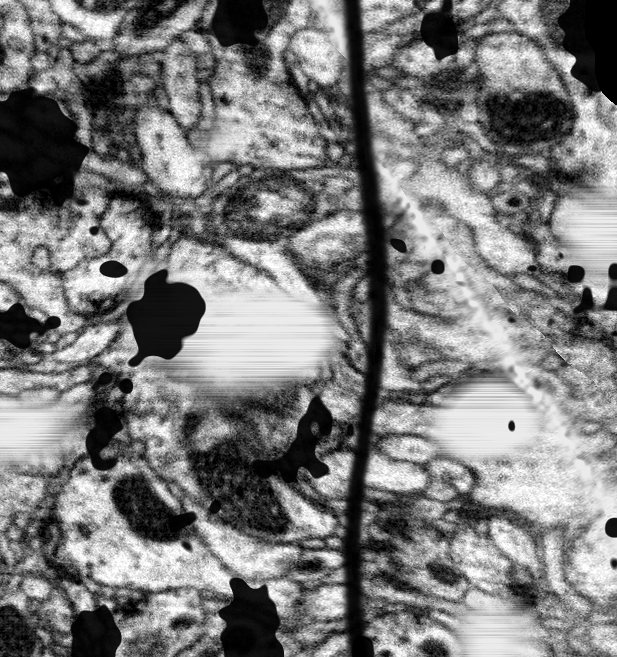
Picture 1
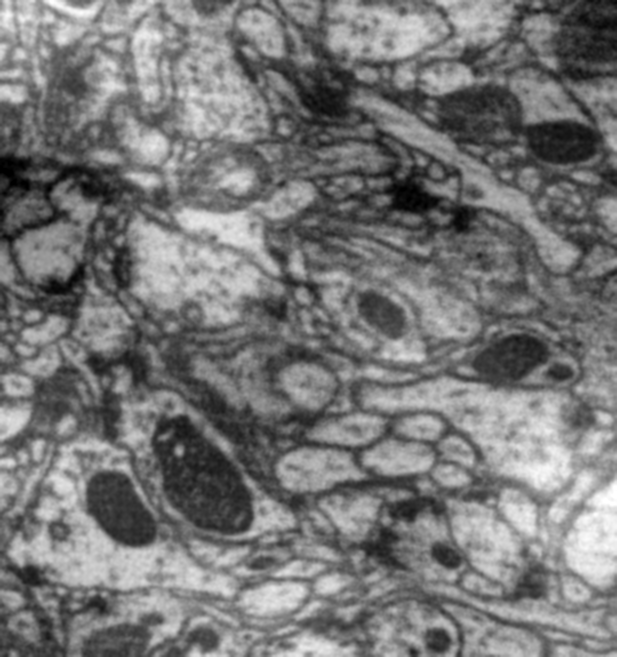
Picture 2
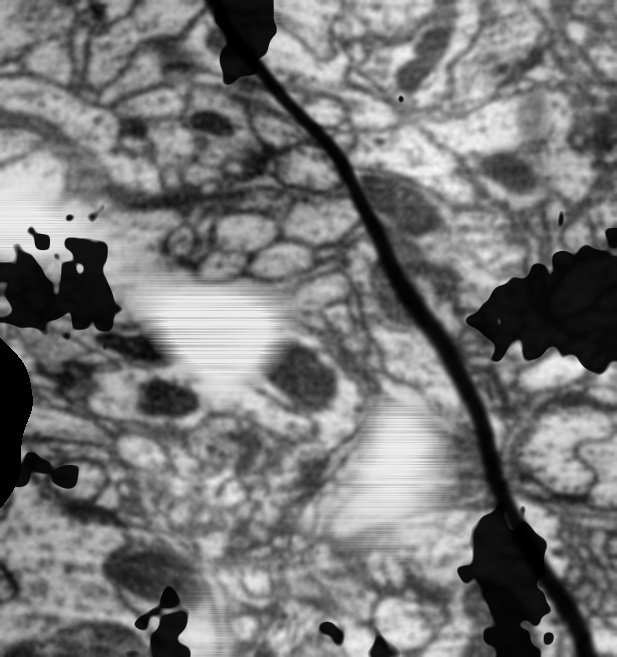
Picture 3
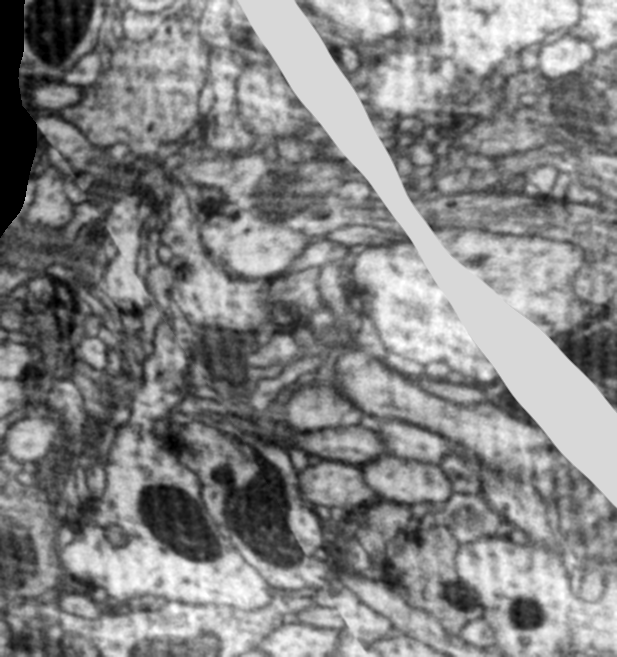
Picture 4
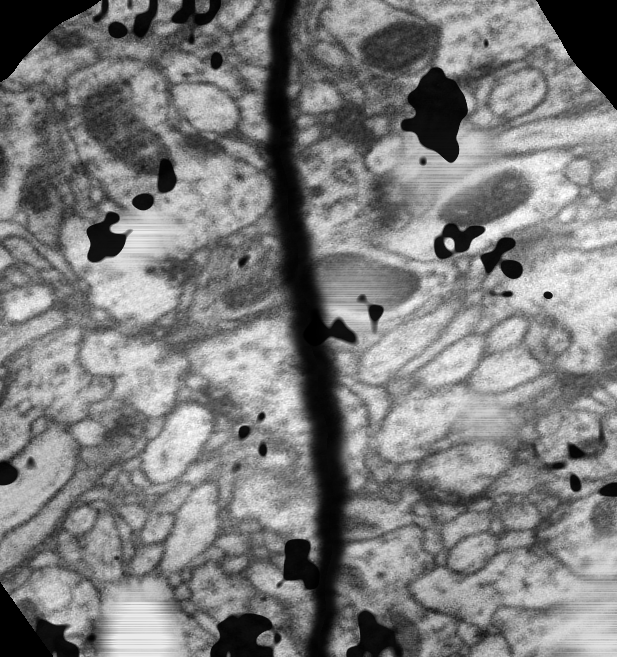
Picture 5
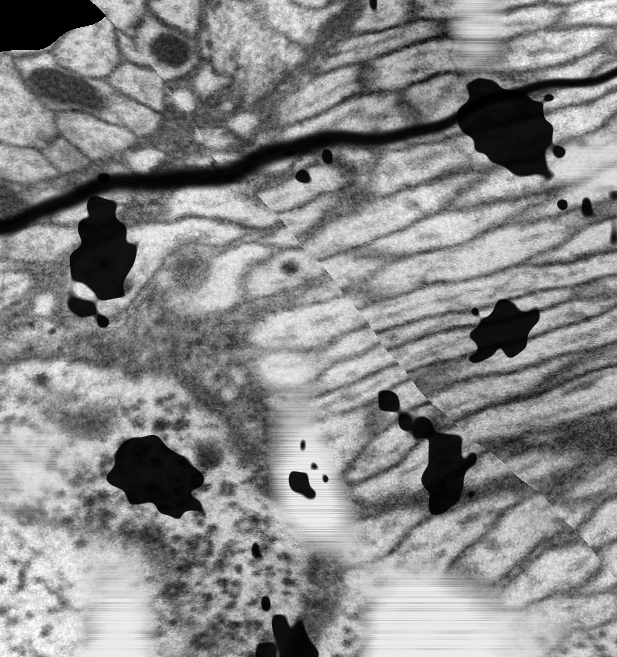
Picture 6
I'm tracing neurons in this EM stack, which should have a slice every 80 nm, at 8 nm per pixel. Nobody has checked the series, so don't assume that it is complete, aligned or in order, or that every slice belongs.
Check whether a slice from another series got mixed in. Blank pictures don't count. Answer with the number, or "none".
6

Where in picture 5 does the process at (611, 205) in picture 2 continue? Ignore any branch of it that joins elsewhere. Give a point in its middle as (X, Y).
(515, 95)

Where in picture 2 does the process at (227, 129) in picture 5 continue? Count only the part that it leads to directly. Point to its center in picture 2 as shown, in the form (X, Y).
(261, 31)

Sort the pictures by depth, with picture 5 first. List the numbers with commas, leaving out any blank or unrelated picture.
5, 3, 1, 2, 4

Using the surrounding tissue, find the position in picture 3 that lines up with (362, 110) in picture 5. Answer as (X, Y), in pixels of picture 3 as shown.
(227, 547)

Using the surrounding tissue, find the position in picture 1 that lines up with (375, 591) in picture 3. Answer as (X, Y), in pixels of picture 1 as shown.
(344, 98)

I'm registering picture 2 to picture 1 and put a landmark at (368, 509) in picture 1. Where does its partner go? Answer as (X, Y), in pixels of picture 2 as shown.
(385, 496)

